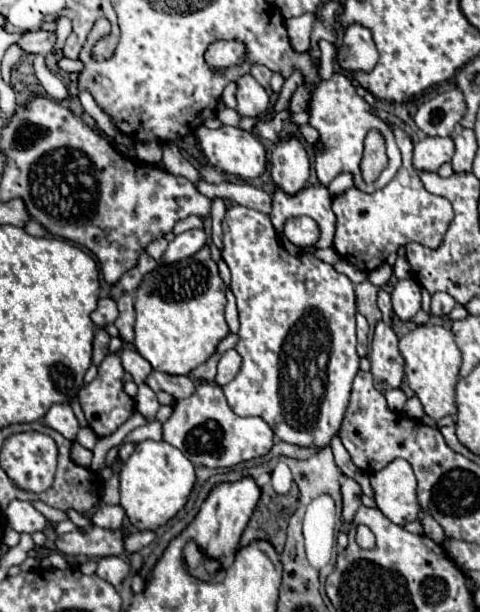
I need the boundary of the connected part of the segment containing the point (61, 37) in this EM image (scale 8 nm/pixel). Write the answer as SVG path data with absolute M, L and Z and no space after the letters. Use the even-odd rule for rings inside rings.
M61 17L61 19L57 21L57 43L55 43L53 51L61 51L61 49L63 49L65 39L69 37L69 33L71 33L71 21L69 21L67 17Z

